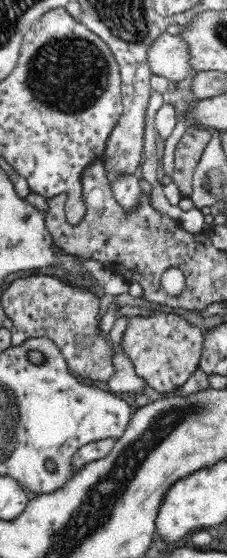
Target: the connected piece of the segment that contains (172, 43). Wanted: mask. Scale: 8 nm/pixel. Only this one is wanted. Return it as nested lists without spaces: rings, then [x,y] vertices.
[[[163,32],[147,50],[147,61],[152,74],[162,75],[168,81],[181,81],[190,71],[190,51],[178,36]]]

